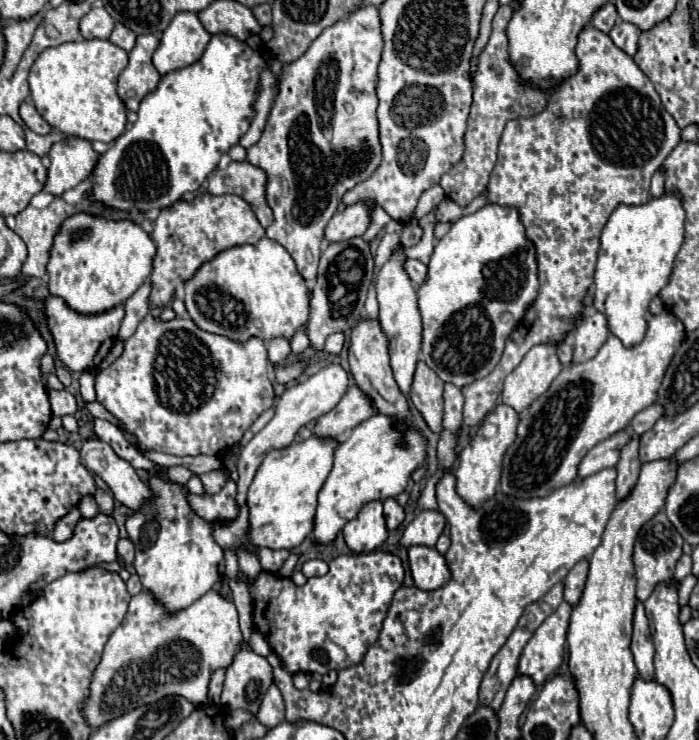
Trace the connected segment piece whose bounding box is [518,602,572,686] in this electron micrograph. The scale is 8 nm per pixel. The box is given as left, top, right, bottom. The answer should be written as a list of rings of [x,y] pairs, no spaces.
[[[562,602],[540,624],[540,628],[534,632],[534,636],[528,640],[526,648],[520,654],[518,676],[530,676],[532,682],[538,686],[556,672],[564,658],[570,614],[572,606],[568,602]]]

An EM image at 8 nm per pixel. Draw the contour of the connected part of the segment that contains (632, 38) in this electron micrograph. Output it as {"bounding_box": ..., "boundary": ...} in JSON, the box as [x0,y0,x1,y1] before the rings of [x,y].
{"bounding_box":[610,22,640,56],"boundary":[[[618,22],[618,24],[612,28],[610,38],[612,38],[612,42],[614,42],[620,50],[624,50],[626,54],[634,56],[636,50],[638,50],[638,38],[640,38],[640,32],[638,32],[636,26],[632,26],[632,24]]]}

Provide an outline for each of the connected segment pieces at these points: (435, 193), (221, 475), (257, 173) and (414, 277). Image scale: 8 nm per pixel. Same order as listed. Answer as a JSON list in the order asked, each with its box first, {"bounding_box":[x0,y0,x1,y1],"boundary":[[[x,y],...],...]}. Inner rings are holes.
[{"bounding_box":[414,184,446,220],"boundary":[[[434,184],[430,190],[426,190],[422,196],[420,196],[420,202],[416,206],[416,212],[414,212],[414,218],[416,220],[422,220],[428,212],[432,212],[442,200],[446,198],[446,192],[440,184]]]},{"bounding_box":[200,470,226,496],"boundary":[[[224,470],[224,472],[208,472],[208,474],[202,474],[200,480],[202,480],[202,484],[204,484],[204,492],[206,492],[208,496],[218,494],[218,492],[222,490],[222,486],[224,486],[226,470]]]},{"bounding_box":[208,162,272,228],"boundary":[[[230,162],[228,168],[216,170],[216,174],[208,178],[208,192],[244,198],[252,206],[258,222],[268,228],[272,224],[272,210],[264,198],[264,182],[266,174],[260,168],[254,168],[248,162]]]},{"bounding_box":[404,258,426,286],"boundary":[[[414,258],[404,260],[404,270],[410,276],[414,286],[420,286],[426,280],[426,264],[420,260],[414,260]]]}]

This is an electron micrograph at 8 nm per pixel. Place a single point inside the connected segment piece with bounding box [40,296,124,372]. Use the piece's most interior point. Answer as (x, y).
(80, 342)

